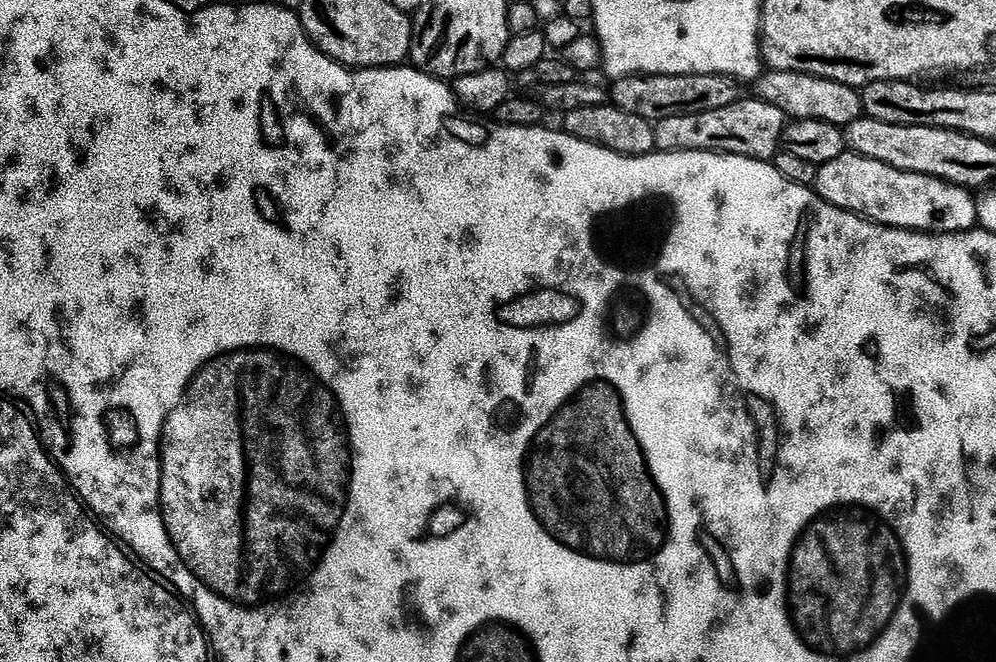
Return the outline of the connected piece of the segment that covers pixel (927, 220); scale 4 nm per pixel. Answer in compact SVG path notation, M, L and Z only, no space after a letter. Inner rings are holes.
M845 152L843 156L834 158L834 162L826 162L818 167L818 178L814 185L814 191L825 204L832 204L835 208L843 208L846 212L854 212L858 216L864 217L866 220L871 220L877 224L882 224L886 228L907 228L909 232L930 232L939 234L941 232L967 232L977 227L978 221L976 218L977 197L971 196L967 187L959 184L949 184L947 180L940 180L936 176L927 176L926 174L918 174L917 172L903 172L894 166L886 166L886 162L878 162L871 160L865 156L858 156L854 152Z

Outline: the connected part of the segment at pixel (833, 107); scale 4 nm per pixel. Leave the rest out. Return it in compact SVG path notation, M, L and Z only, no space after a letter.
M768 70L755 81L754 87L756 87L755 95L759 99L770 102L770 106L778 106L778 110L782 110L785 117L792 120L821 120L846 126L864 115L860 92L842 82L790 70L781 72Z

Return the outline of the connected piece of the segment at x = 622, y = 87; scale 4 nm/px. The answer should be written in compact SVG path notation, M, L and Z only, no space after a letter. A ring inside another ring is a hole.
M658 74L657 76L622 76L610 88L610 100L617 108L630 110L630 114L638 114L640 118L650 121L662 118L674 118L678 114L706 114L706 110L722 110L722 106L730 106L742 99L741 81L726 74Z

